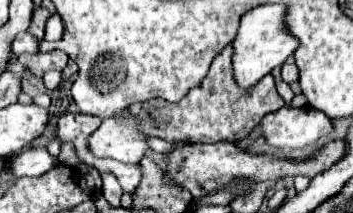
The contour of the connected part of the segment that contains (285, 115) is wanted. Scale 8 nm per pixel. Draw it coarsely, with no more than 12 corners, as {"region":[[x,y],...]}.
{"region":[[279,108],[261,120],[265,144],[305,148],[333,122],[313,108]]}

